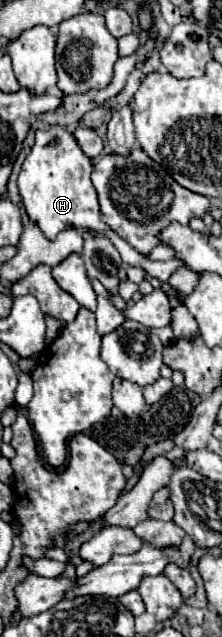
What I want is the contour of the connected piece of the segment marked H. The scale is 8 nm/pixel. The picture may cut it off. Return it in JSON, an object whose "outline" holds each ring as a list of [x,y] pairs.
{"outline":[[[48,125],[44,129],[38,129],[36,143],[34,143],[30,155],[26,157],[26,161],[22,165],[22,173],[18,177],[18,189],[20,189],[28,217],[32,221],[36,221],[36,225],[42,229],[42,233],[48,239],[54,239],[60,231],[70,229],[70,227],[102,231],[112,239],[112,243],[120,251],[122,261],[126,265],[140,265],[146,269],[148,275],[152,275],[164,283],[182,265],[182,261],[178,261],[178,259],[148,261],[144,255],[136,253],[130,245],[126,245],[126,241],[122,241],[116,233],[112,233],[112,229],[100,219],[98,195],[90,181],[90,173],[92,173],[90,157],[84,155],[80,145],[76,143],[74,135],[66,127]]]}

